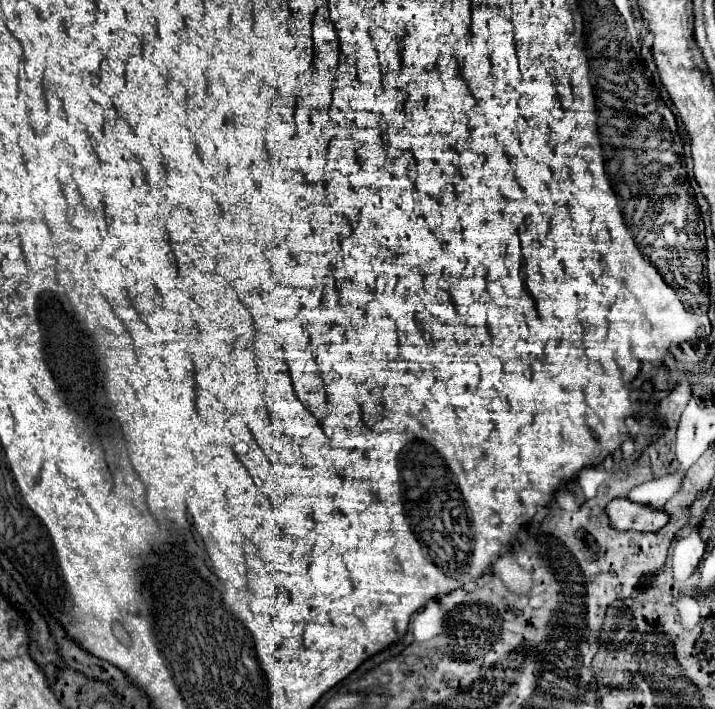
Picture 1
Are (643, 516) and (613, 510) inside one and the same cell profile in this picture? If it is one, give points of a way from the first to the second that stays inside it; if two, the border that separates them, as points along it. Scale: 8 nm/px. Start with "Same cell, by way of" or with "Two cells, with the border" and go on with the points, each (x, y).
Same cell, by way of (628, 511)

